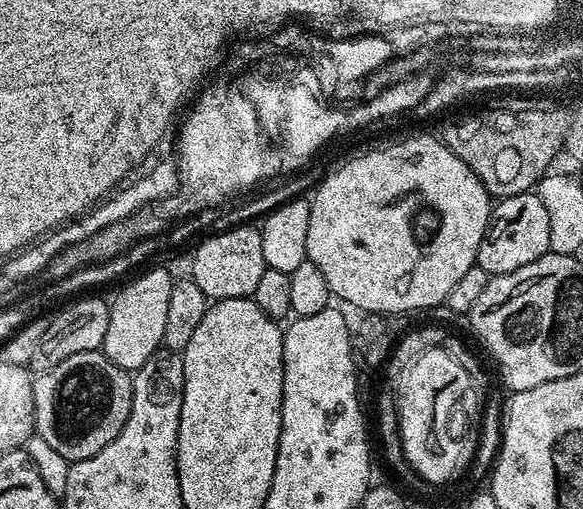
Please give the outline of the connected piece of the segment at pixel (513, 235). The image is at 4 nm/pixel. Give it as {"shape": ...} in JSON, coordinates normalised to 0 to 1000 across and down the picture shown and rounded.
{"shape":[[[916,375],[866,387],[846,409],[837,430],[837,450],[830,456],[820,485],[816,519],[839,540],[889,532],[902,517],[916,517],[930,501],[943,495],[943,432],[930,393]]]}

